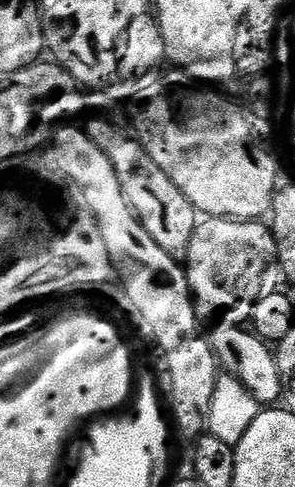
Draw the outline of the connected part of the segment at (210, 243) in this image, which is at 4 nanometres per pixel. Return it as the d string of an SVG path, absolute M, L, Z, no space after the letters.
M209 217L194 229L183 263L198 316L202 320L221 319L217 321L227 327L245 325L253 318L253 306L266 294L269 270L277 263L275 237L261 221Z

